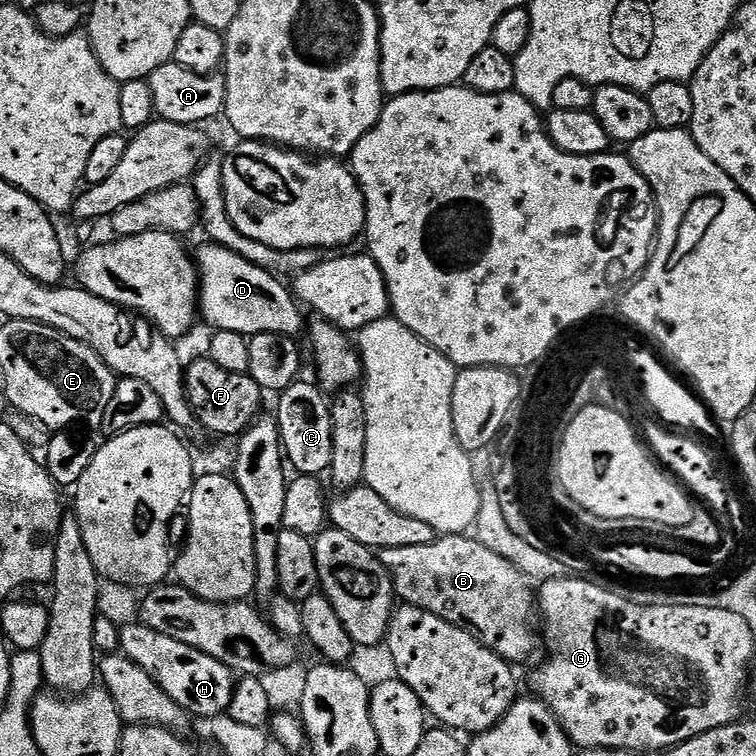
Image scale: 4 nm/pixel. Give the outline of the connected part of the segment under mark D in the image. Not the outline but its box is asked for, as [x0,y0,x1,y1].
[194,242,306,337]

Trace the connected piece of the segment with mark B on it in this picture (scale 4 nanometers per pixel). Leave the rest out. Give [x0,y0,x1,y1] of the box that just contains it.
[379,534,542,666]

